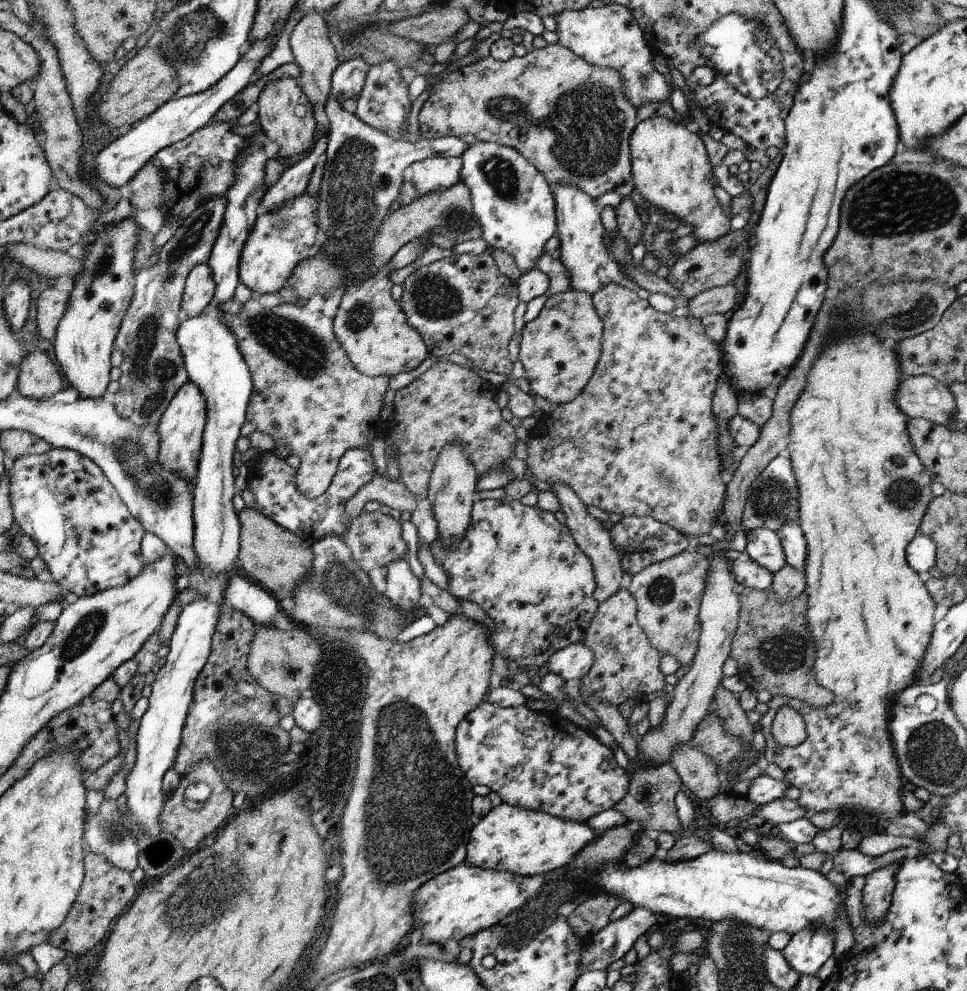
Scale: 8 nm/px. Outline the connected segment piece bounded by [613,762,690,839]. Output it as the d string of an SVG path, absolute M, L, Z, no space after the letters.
M666 762L660 766L638 766L634 774L630 775L630 781L630 789L622 801L614 804L614 810L623 812L629 821L636 820L644 831L668 832L668 834L674 834L677 839L690 834L684 830L676 815L674 798L680 792L682 782L671 763Z

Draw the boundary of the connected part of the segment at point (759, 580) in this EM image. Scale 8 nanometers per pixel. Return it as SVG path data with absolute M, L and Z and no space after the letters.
M724 550L724 558L730 562L732 576L741 588L753 588L759 591L771 588L774 575L766 568L753 564L745 551Z

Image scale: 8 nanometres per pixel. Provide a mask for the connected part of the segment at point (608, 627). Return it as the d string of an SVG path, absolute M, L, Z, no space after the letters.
M626 585L598 604L583 643L594 652L592 668L580 679L580 696L586 704L592 696L598 696L606 704L620 706L629 699L649 702L649 694L663 692L668 682L660 671L664 656L648 640L637 621L637 604Z

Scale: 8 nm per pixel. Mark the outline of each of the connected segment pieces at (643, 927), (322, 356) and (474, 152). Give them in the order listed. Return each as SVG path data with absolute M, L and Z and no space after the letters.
M632 906L624 918L608 922L600 932L592 935L582 948L578 962L580 975L590 971L608 970L615 961L624 958L636 944L636 939L656 927L657 915L642 906Z
M253 296L244 304L238 314L226 314L226 326L230 328L232 334L236 335L236 342L239 342L240 354L247 361L247 365L251 367L252 375L252 390L251 402L248 405L247 419L248 422L256 424L256 430L264 432L275 439L275 446L271 452L276 453L276 450L280 446L287 446L290 449L290 455L298 456L300 458L300 467L296 470L295 483L299 487L300 494L304 495L304 498L314 500L320 498L321 494L324 494L332 484L336 476L336 472L339 470L340 460L344 457L344 454L352 448L371 448L372 440L376 440L378 436L378 420L381 419L380 411L384 404L384 394L388 392L388 380L389 376L375 376L369 377L362 374L359 370L356 370L354 364L351 362L350 356L347 351L343 349L343 344L336 338L334 330L334 320L322 314L321 310L315 307L309 306L296 306L292 303L280 303L270 309L266 309L264 303L261 303L257 296Z
M476 142L468 145L462 154L461 178L470 190L476 221L482 226L482 238L489 250L500 248L510 254L516 266L524 273L536 267L538 256L546 251L546 242L556 234L555 198L546 177L518 150L498 142Z

